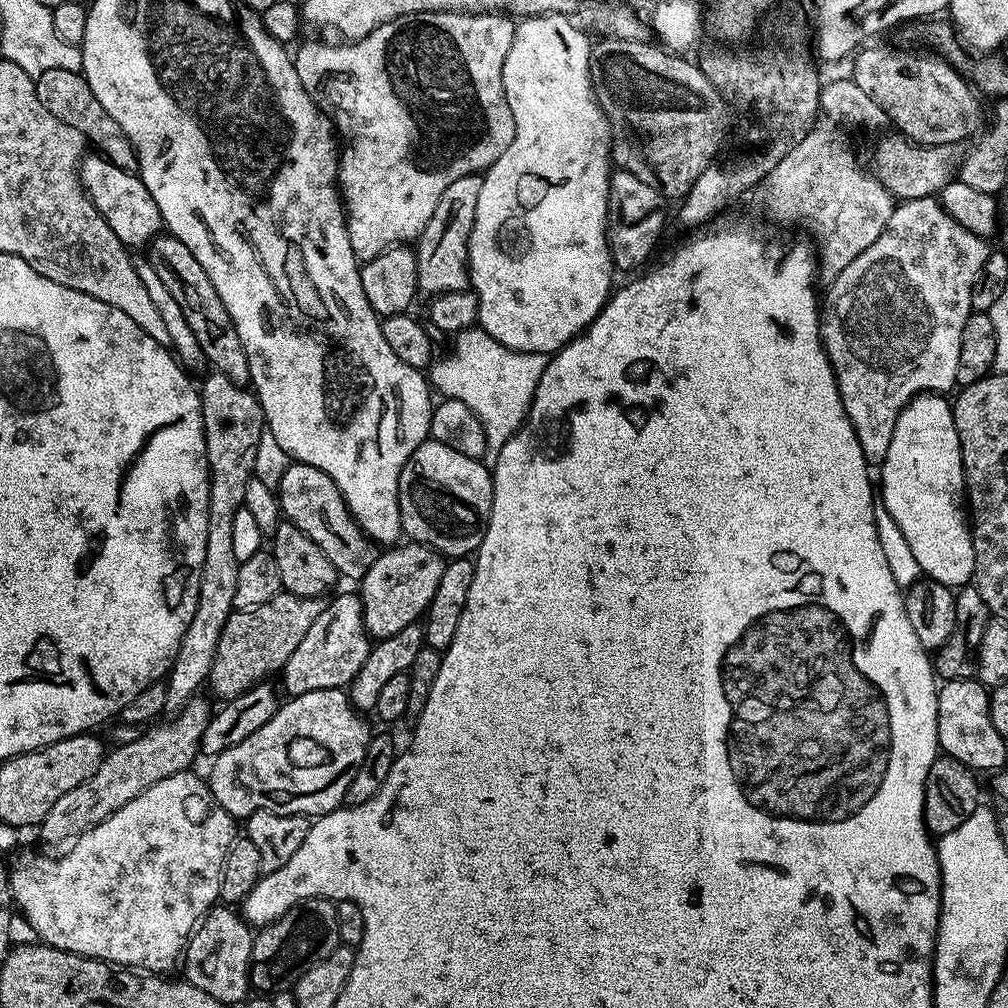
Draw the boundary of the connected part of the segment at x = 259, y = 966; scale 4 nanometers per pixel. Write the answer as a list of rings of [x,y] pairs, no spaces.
[[[323,898],[302,900],[286,910],[282,918],[263,925],[253,935],[252,968],[248,972],[251,987],[260,994],[287,992],[312,966],[317,966],[340,945],[335,903]]]

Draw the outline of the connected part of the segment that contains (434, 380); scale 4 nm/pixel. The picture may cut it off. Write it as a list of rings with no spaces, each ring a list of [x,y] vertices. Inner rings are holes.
[[[479,326],[468,328],[465,332],[455,333],[452,349],[444,357],[433,359],[427,369],[426,376],[430,381],[431,387],[435,389],[441,397],[466,402],[474,414],[478,414],[478,420],[482,422],[482,428],[486,430],[486,440],[488,442],[489,453],[495,454],[510,442],[510,438],[516,433],[524,420],[528,417],[528,411],[532,409],[532,399],[538,390],[538,384],[546,370],[549,357],[542,352],[519,352],[507,348],[486,330]]]

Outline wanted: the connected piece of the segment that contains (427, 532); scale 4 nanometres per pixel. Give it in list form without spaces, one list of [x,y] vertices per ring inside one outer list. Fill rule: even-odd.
[[[431,438],[410,454],[400,471],[400,526],[409,541],[433,548],[445,558],[475,553],[488,529],[492,513],[492,473],[483,459],[466,458]]]

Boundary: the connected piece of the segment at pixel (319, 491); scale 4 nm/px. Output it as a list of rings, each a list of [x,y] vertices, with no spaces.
[[[289,463],[286,474],[278,489],[280,511],[287,523],[298,526],[330,558],[341,577],[349,576],[352,582],[359,582],[374,566],[378,555],[377,545],[356,524],[352,511],[346,506],[344,495],[338,486],[322,470],[309,464]]]

